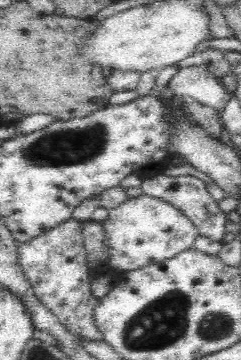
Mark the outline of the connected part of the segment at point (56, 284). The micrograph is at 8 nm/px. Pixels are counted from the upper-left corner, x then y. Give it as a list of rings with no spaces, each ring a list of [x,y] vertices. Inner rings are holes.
[[[72,217],[58,224],[55,228],[44,232],[17,247],[19,262],[23,272],[33,286],[33,291],[67,330],[76,337],[79,334],[91,341],[101,341],[103,335],[97,331],[93,323],[93,308],[98,298],[91,294],[89,273],[85,267],[85,249],[83,249],[83,222]]]

